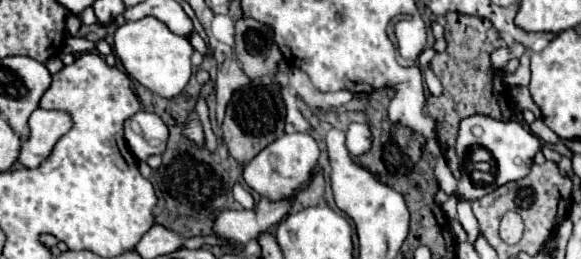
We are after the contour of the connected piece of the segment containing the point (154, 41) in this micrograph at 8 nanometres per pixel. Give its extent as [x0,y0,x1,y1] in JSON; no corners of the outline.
[113,17,191,97]

